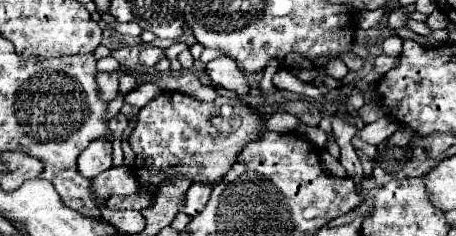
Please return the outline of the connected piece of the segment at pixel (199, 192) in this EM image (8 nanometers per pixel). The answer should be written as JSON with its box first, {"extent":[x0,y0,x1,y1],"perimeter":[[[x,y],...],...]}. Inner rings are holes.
{"extent":[183,185,211,219],"perimeter":[[[191,185],[187,195],[185,195],[185,207],[183,207],[183,213],[187,213],[191,219],[203,211],[203,207],[207,205],[209,201],[209,193],[211,193],[211,187],[209,185]]]}

